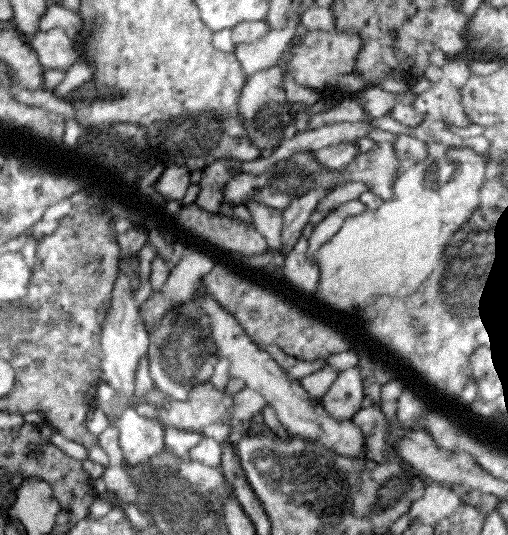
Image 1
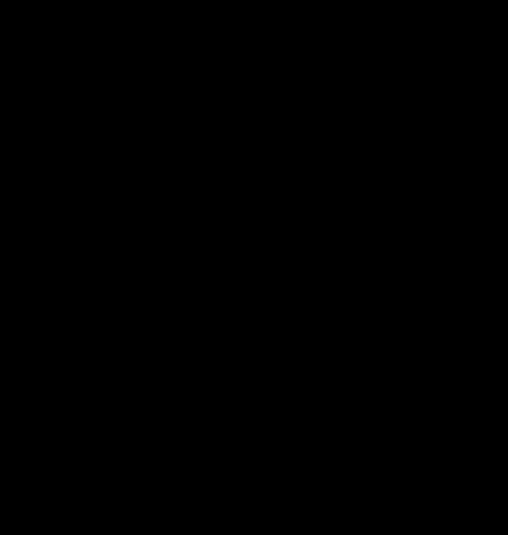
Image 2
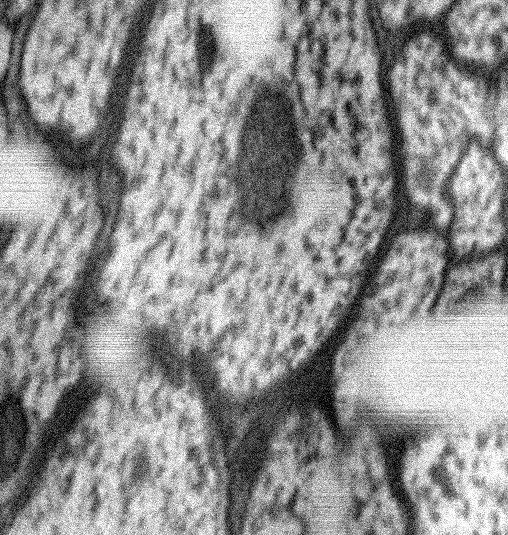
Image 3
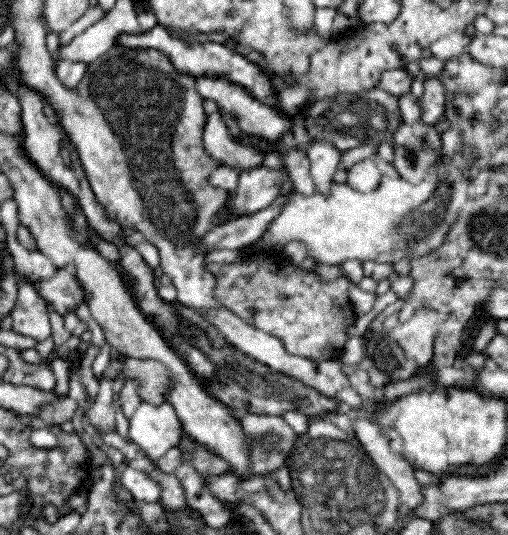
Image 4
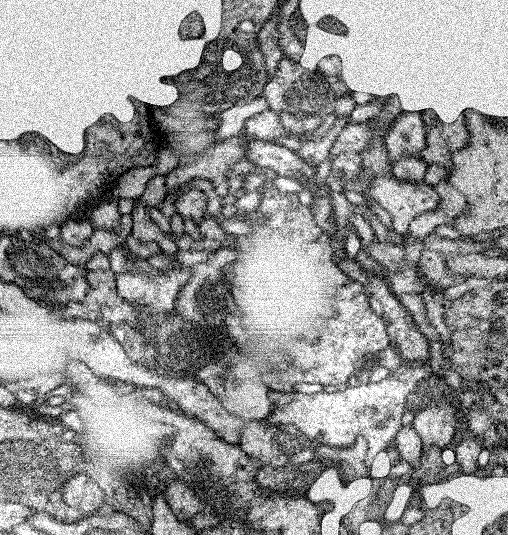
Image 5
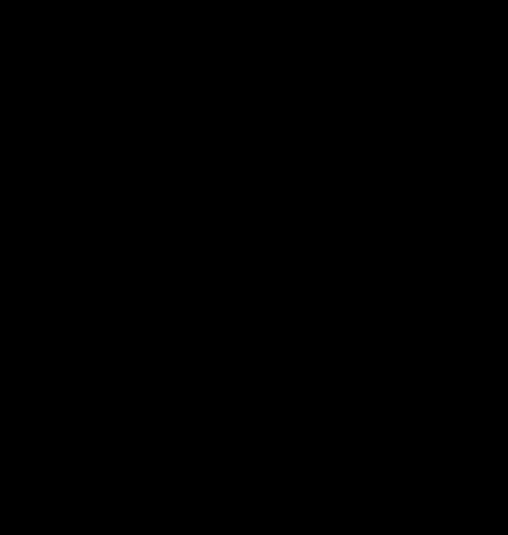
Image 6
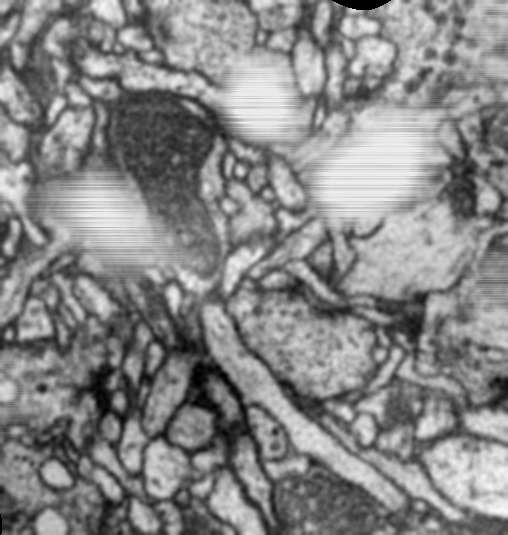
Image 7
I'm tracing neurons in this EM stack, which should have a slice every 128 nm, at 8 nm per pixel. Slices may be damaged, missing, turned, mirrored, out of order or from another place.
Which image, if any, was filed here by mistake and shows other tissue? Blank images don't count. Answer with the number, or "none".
3

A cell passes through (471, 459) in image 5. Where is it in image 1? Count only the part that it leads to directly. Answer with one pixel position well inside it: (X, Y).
(439, 503)

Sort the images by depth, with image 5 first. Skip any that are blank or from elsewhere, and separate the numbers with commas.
5, 1, 7, 4

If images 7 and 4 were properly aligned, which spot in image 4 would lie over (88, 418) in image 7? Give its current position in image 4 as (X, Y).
(76, 391)

